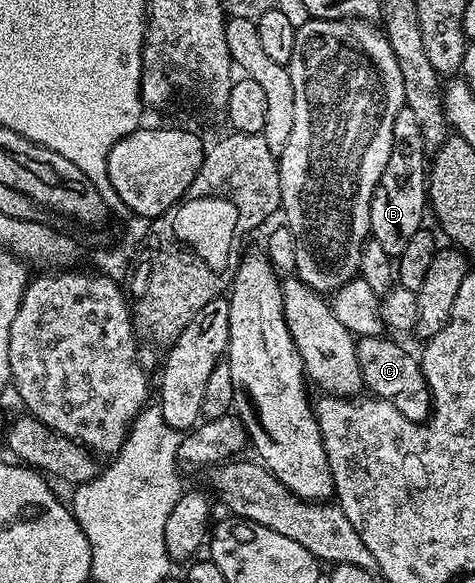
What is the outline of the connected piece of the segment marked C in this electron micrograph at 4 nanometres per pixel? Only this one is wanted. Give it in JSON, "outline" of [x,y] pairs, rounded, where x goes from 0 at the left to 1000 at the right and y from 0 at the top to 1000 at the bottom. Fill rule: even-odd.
{"outline":[[[825,576],[762,578],[752,587],[756,636],[766,666],[783,679],[819,688],[857,719],[893,724],[907,707],[903,659],[886,635],[886,621],[869,612]]]}

